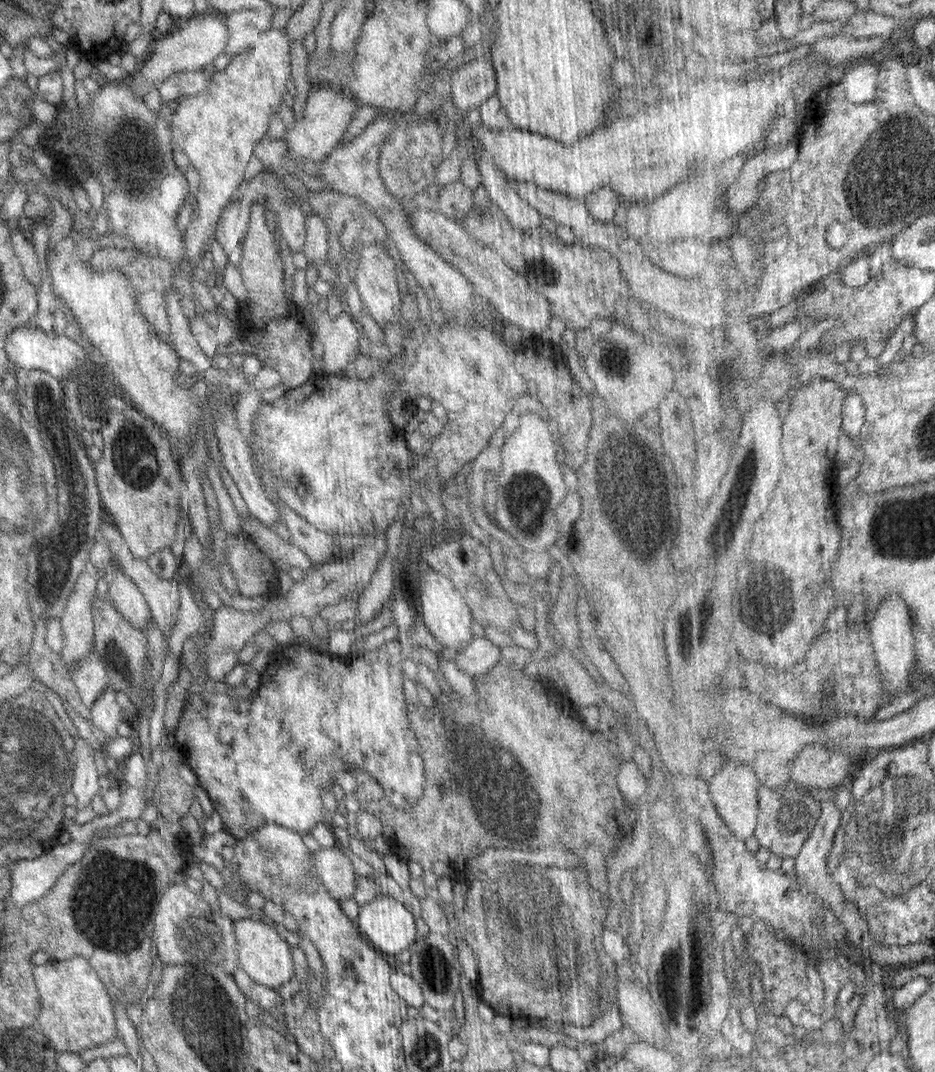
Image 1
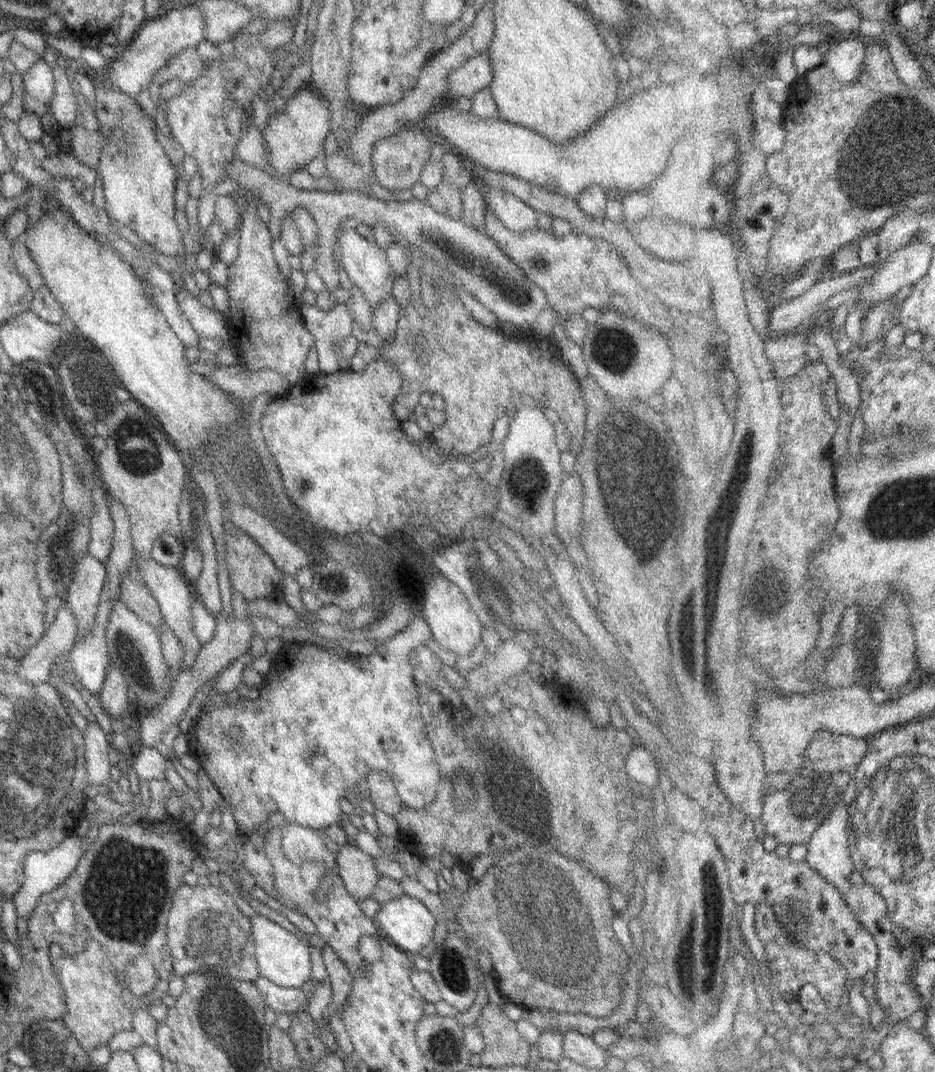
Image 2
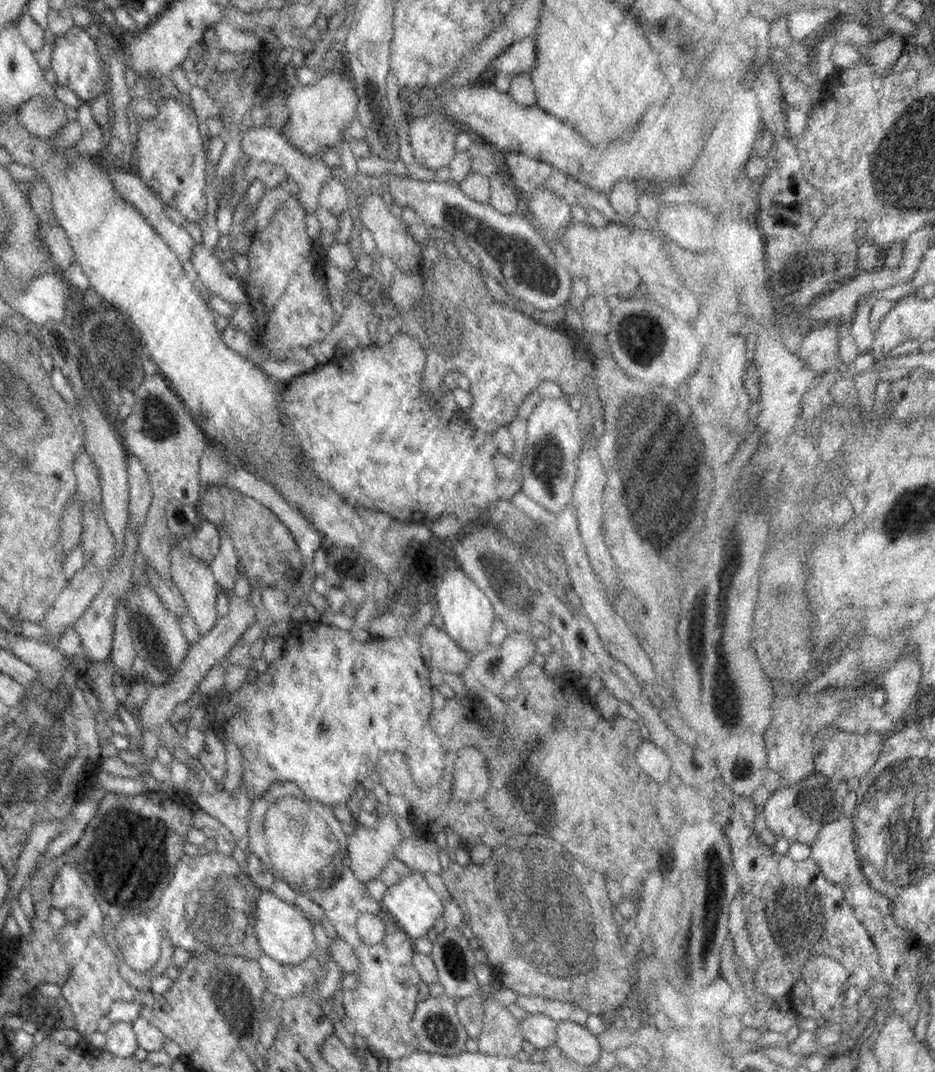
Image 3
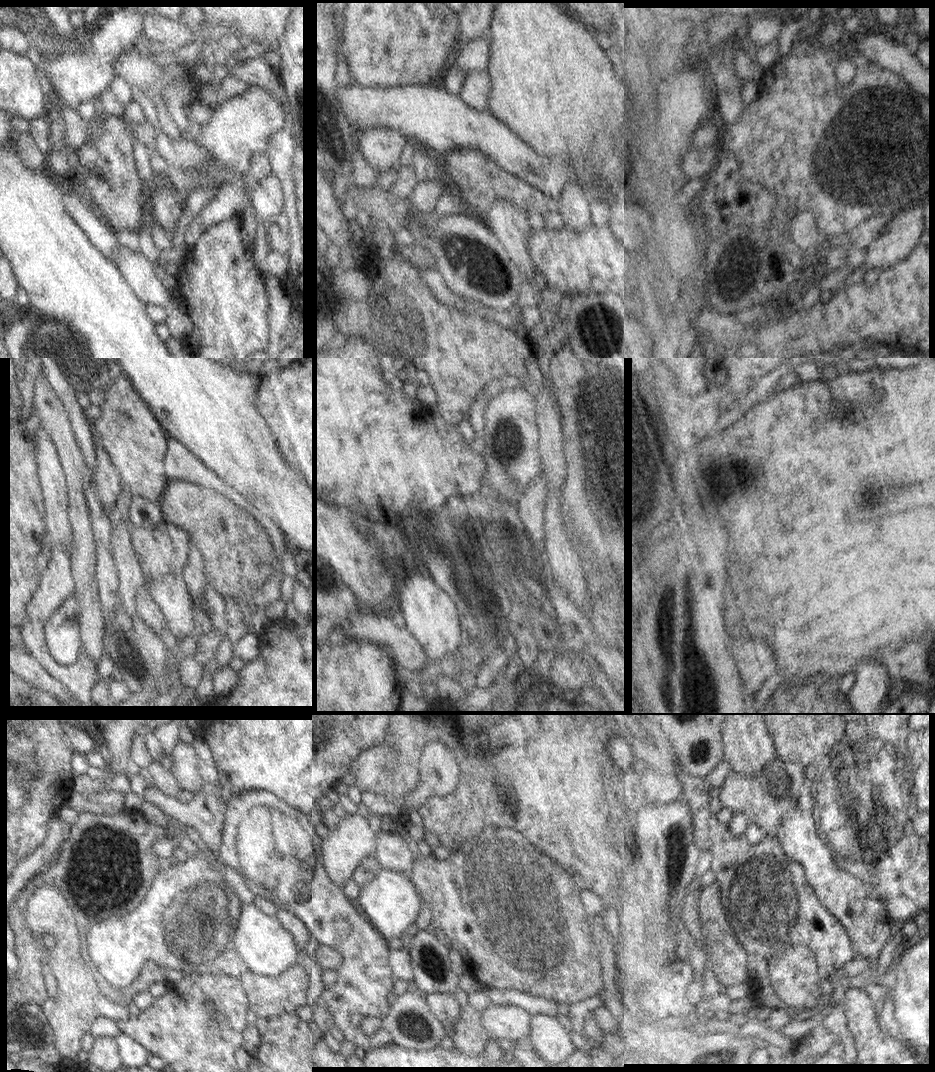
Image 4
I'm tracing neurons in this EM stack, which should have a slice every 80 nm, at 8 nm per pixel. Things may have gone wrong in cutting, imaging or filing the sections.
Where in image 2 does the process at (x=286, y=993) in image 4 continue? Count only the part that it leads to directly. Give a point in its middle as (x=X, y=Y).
(x=282, y=1001)

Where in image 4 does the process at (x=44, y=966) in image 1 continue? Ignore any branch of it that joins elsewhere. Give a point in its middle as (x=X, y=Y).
(x=70, y=1013)

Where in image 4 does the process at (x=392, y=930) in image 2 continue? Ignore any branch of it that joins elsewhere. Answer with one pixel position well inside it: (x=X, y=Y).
(x=389, y=902)

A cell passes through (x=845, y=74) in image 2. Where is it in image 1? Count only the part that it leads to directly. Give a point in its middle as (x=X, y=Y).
(x=860, y=84)

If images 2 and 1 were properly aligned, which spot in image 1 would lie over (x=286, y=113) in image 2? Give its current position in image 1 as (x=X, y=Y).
(x=297, y=114)

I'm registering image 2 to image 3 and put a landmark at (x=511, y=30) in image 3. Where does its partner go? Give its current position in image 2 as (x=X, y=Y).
(x=473, y=46)

